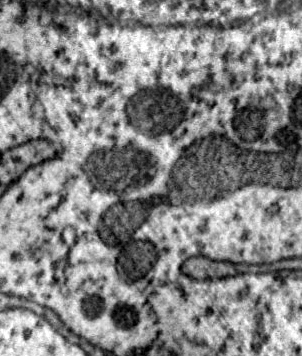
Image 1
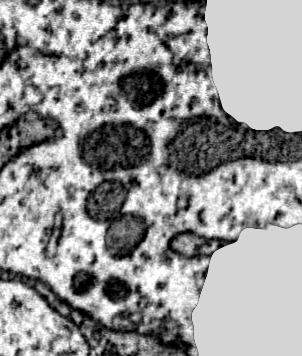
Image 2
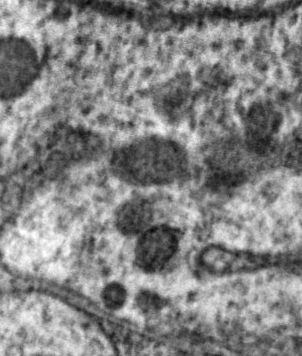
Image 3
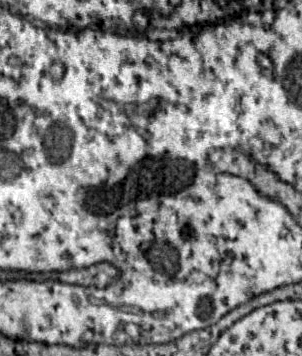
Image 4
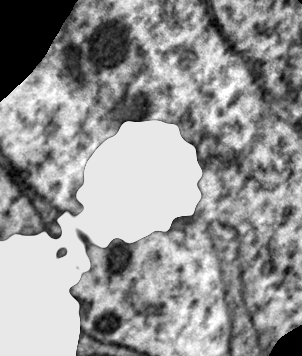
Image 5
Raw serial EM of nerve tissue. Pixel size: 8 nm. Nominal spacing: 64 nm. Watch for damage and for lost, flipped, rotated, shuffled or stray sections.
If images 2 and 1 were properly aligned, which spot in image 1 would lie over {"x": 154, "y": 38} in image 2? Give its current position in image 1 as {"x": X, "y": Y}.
{"x": 166, "y": 63}

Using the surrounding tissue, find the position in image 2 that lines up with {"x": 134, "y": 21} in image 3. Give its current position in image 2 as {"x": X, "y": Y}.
{"x": 105, "y": 8}

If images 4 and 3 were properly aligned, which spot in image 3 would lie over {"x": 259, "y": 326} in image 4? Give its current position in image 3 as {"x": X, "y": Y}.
{"x": 61, "y": 314}

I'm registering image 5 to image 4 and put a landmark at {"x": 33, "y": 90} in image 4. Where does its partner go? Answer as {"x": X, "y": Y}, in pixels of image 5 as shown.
{"x": 158, "y": 53}

